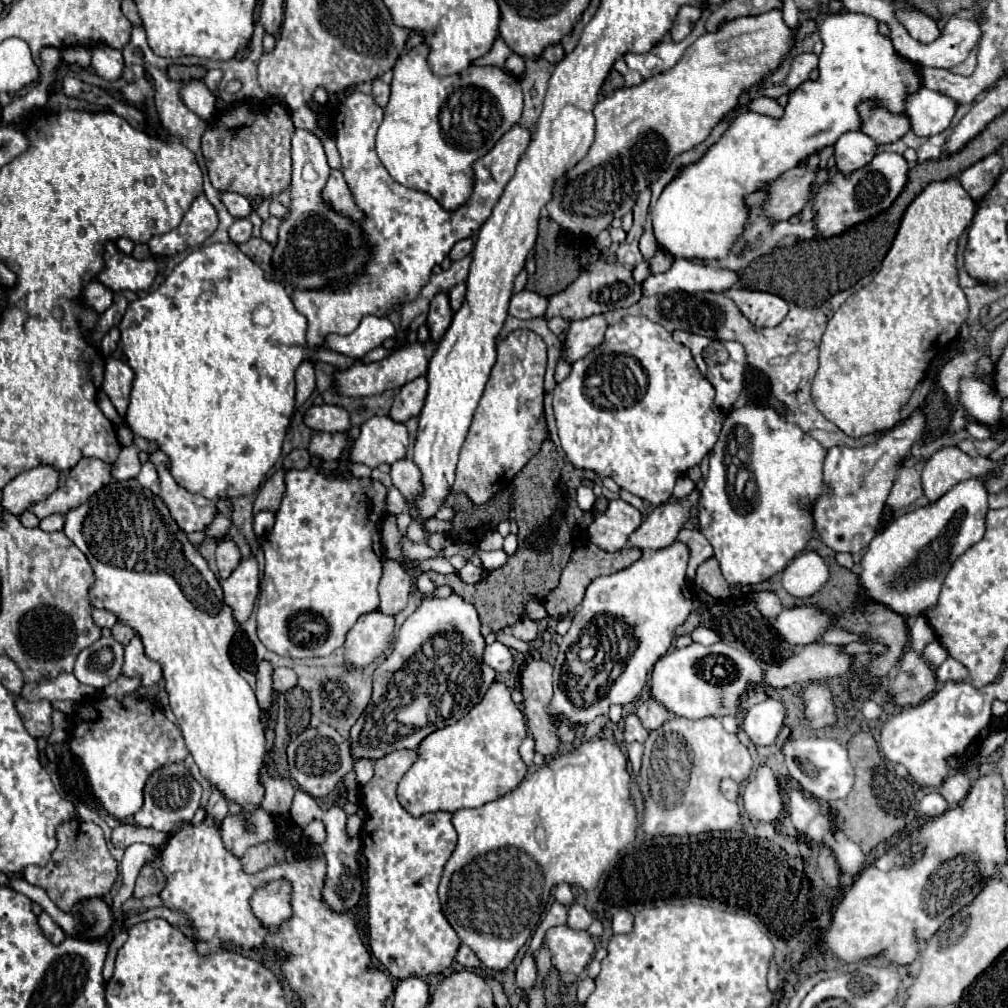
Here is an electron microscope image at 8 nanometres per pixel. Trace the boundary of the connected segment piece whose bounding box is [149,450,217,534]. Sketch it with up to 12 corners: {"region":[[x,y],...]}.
{"region":[[159,450],[159,472],[161,498],[187,534],[207,530],[215,502],[181,488]]}

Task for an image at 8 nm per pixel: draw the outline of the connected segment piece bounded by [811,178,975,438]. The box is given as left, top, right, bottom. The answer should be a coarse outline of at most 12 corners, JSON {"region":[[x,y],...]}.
{"region":[[927,184],[829,320],[811,398],[891,430],[969,306],[953,264],[975,202]]}

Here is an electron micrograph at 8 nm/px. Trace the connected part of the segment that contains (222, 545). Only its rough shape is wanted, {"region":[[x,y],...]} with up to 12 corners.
{"region":[[223,536],[215,552],[219,578],[227,578],[241,562],[239,546]]}

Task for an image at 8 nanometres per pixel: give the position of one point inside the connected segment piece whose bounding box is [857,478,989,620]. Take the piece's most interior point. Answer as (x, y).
(904, 567)

